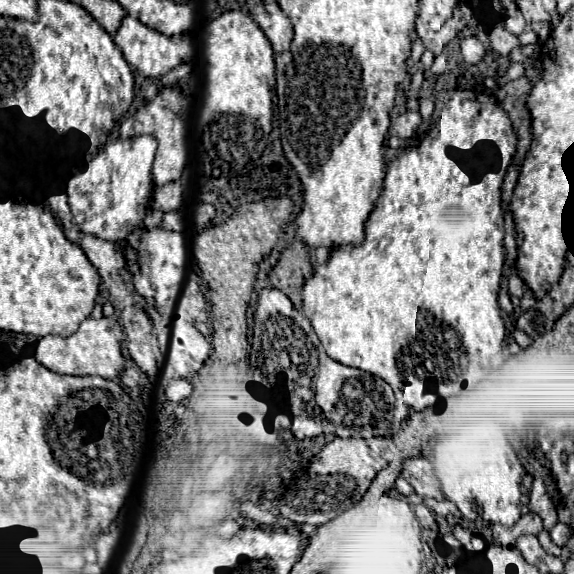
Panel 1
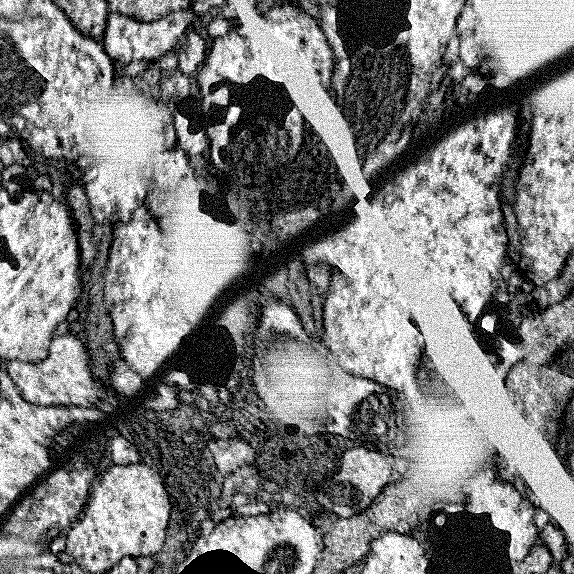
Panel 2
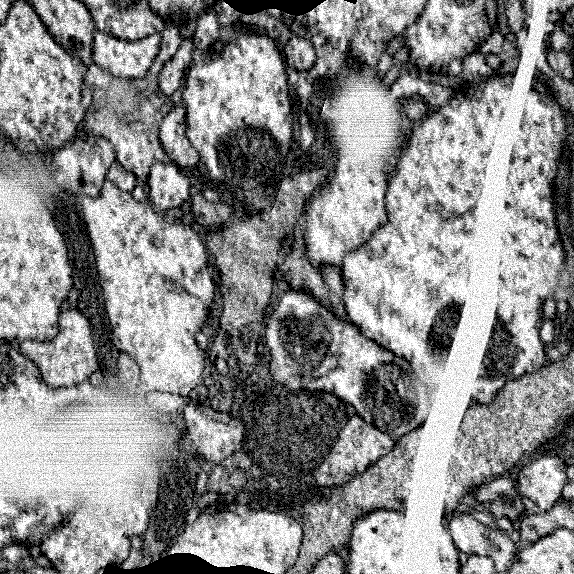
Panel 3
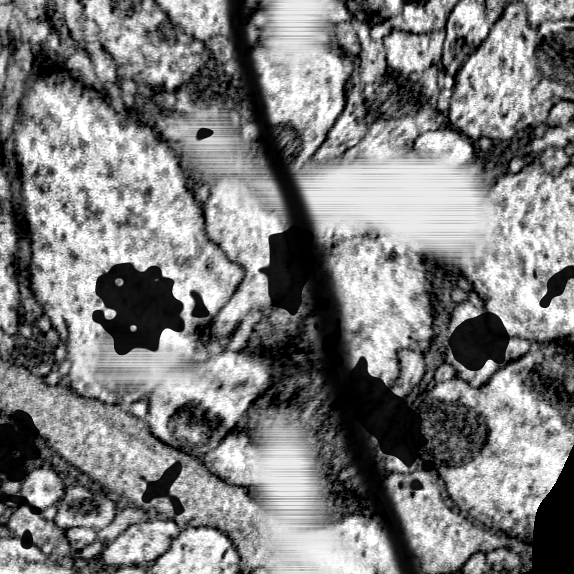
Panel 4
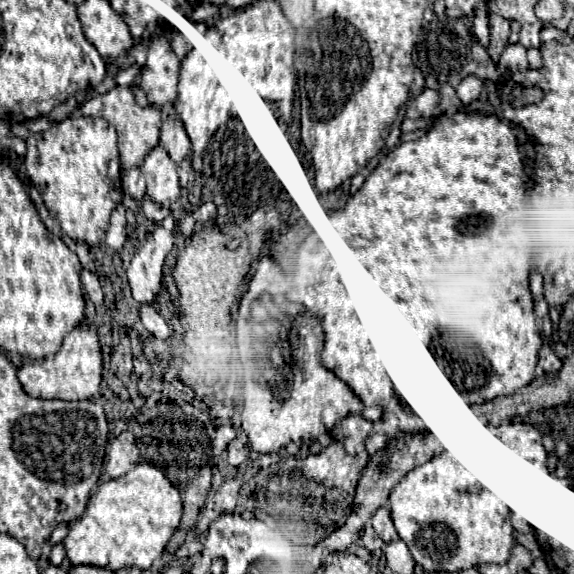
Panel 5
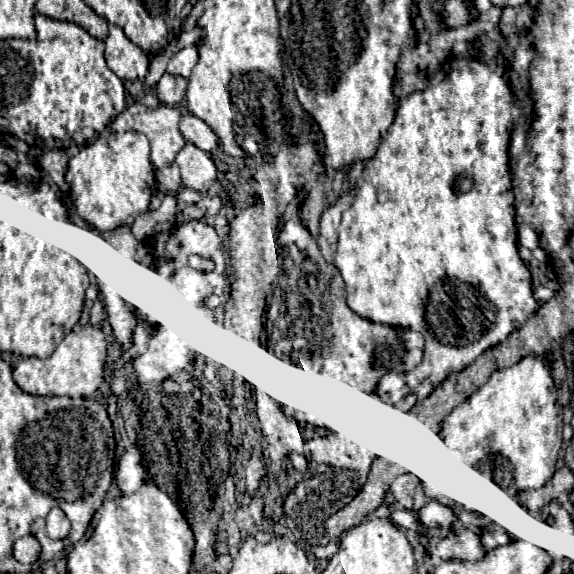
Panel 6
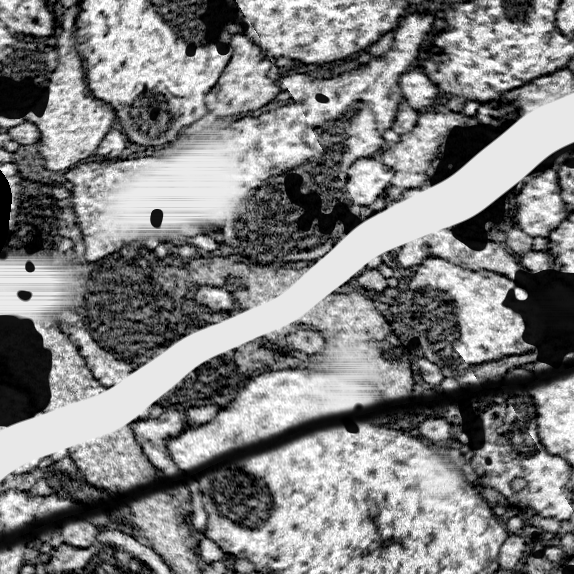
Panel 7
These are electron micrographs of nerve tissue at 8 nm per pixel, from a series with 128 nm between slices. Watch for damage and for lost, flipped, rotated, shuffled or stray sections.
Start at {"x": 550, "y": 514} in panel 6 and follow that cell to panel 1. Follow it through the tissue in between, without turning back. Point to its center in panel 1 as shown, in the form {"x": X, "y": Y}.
{"x": 530, "y": 547}

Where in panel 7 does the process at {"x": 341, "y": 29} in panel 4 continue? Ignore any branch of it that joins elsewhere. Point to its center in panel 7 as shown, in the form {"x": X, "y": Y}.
{"x": 539, "y": 264}

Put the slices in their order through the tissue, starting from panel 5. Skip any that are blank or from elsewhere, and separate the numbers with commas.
5, 6, 1, 2, 3, 4, 7

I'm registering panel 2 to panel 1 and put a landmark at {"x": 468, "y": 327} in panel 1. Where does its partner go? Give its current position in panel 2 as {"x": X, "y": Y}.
{"x": 470, "y": 310}

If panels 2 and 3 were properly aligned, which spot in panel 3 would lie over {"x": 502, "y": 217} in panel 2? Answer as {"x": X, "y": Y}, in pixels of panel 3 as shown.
{"x": 548, "y": 227}

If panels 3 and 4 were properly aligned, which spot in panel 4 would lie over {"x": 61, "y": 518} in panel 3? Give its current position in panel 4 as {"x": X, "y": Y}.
{"x": 466, "y": 513}

